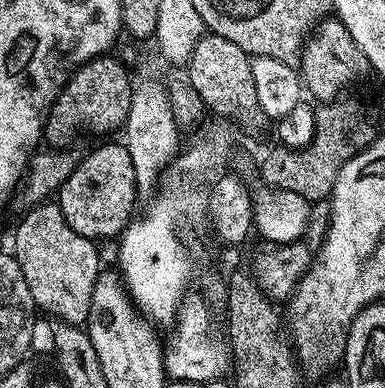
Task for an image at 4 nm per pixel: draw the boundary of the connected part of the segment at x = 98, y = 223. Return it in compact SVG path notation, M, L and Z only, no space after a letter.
M121 141L106 142L96 147L86 159L83 157L56 195L58 207L64 212L64 220L68 220L80 236L91 240L117 239L130 225L135 213L134 201L139 201L139 198L136 168L132 168L132 156L128 156Z

